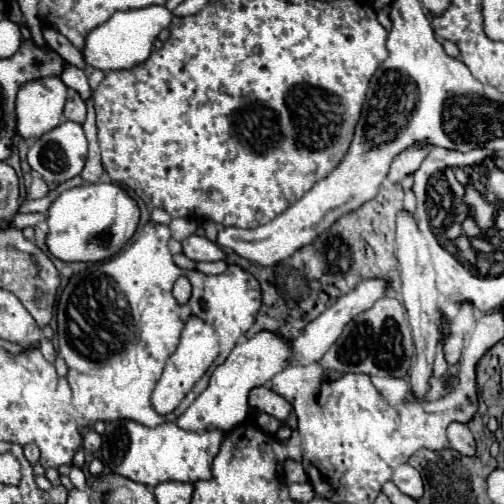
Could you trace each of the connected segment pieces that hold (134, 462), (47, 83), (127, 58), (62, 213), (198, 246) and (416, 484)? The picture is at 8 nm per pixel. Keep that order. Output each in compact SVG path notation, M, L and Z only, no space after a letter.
M116 420L106 424L102 436L102 460L112 472L138 480L146 486L156 486L160 482L196 482L210 478L212 458L218 454L222 444L222 432L188 432L178 428L174 422L164 422L156 428L146 428L134 420Z
M38 78L22 84L16 98L18 134L22 138L40 138L62 120L68 88L60 78Z
M146 6L138 10L114 12L114 16L110 16L108 22L94 28L86 36L86 46L82 54L86 56L88 66L104 72L138 66L142 64L142 60L146 60L146 56L150 56L156 36L160 34L160 30L168 28L170 22L172 22L172 12L166 6Z
M116 182L82 184L64 190L48 210L50 252L64 262L102 262L118 254L132 238L140 222L140 208L134 198Z
M188 236L182 244L182 254L194 262L214 262L224 260L224 252L218 244L210 242L206 236Z
M402 464L394 470L392 474L392 482L402 490L406 492L408 496L414 496L416 500L422 496L424 488L422 488L422 478L418 474L416 468L412 468L410 464Z

